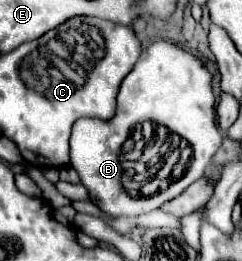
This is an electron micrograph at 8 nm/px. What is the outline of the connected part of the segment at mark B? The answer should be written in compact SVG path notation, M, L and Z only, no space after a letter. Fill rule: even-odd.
M159 40L159 42L153 42L149 44L137 64L131 68L131 72L123 78L121 82L121 88L119 88L119 94L117 94L117 110L115 110L115 116L109 118L109 120L101 120L101 118L79 118L75 124L73 124L73 132L71 132L71 140L69 140L69 158L71 158L71 166L77 170L79 178L81 178L81 184L89 190L91 194L91 200L103 210L107 212L109 216L137 216L137 214L143 214L143 212L151 212L151 210L157 210L161 204L165 204L167 200L179 196L187 186L191 186L195 180L199 180L201 176L205 176L205 170L209 168L211 164L211 158L213 154L217 152L217 148L221 146L221 138L223 134L219 132L217 124L215 124L215 96L211 92L211 72L203 66L203 62L199 58L195 58L193 54L181 50L179 46L171 44L171 42L165 42L165 40ZM139 124L151 124L151 132L147 132L147 136L143 134L143 126Z

